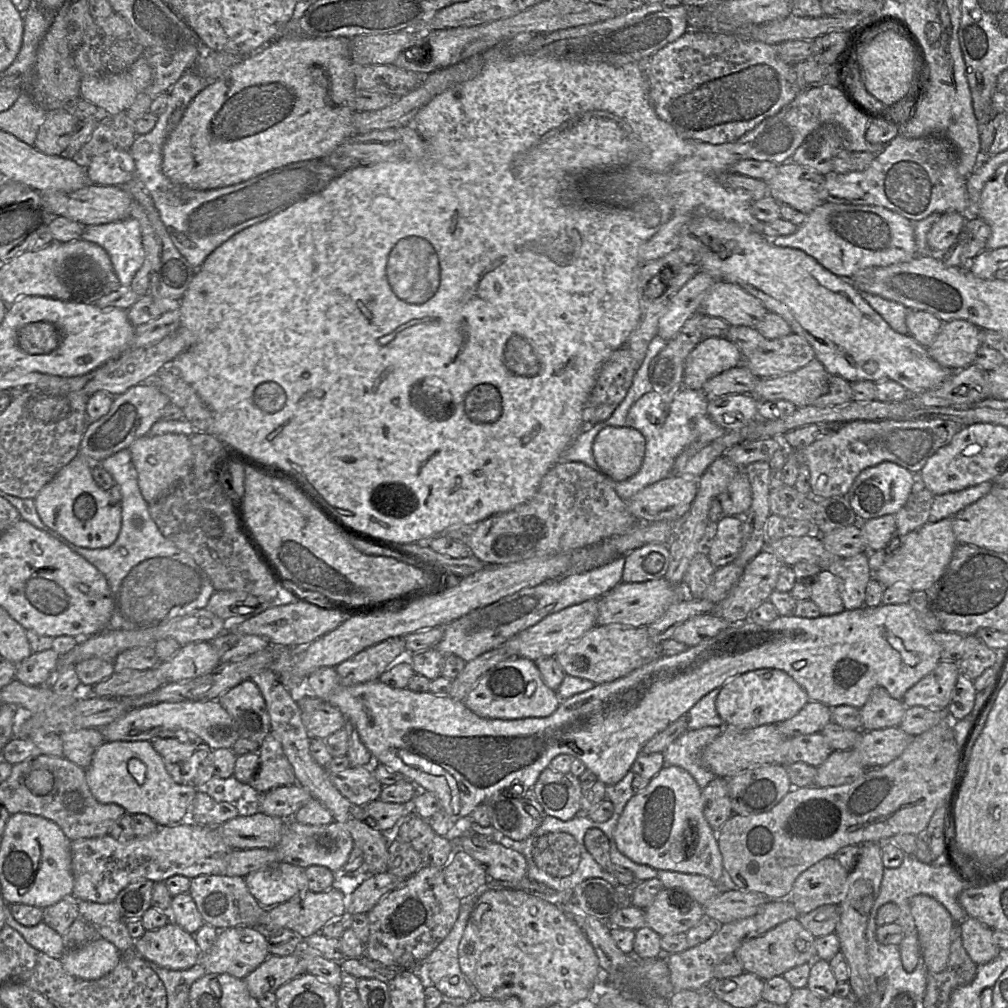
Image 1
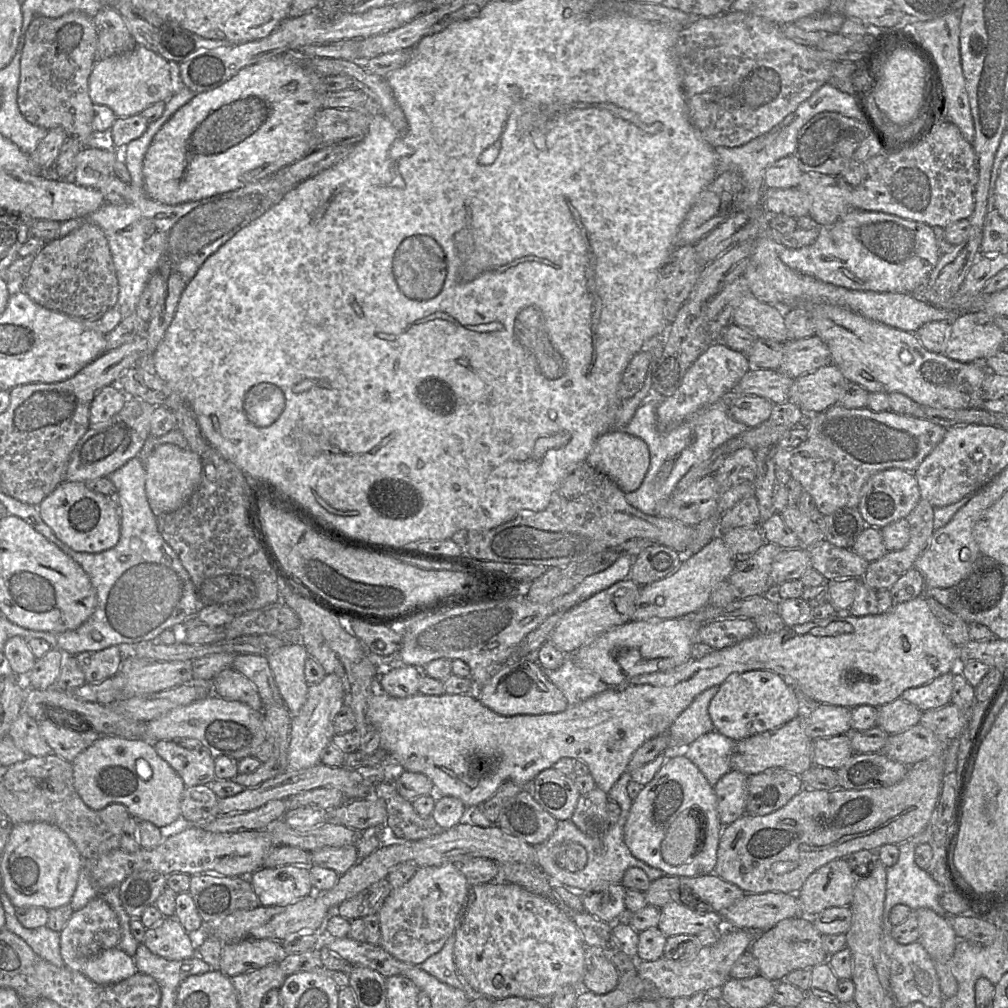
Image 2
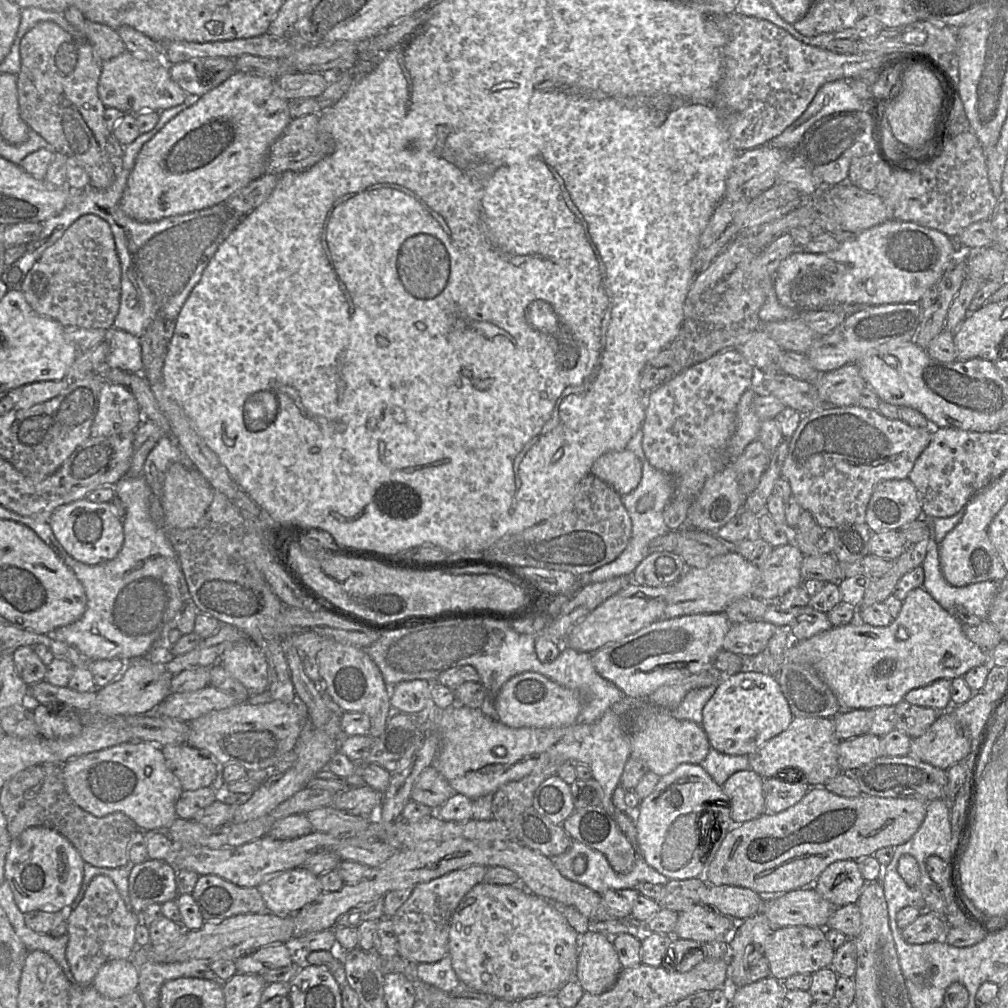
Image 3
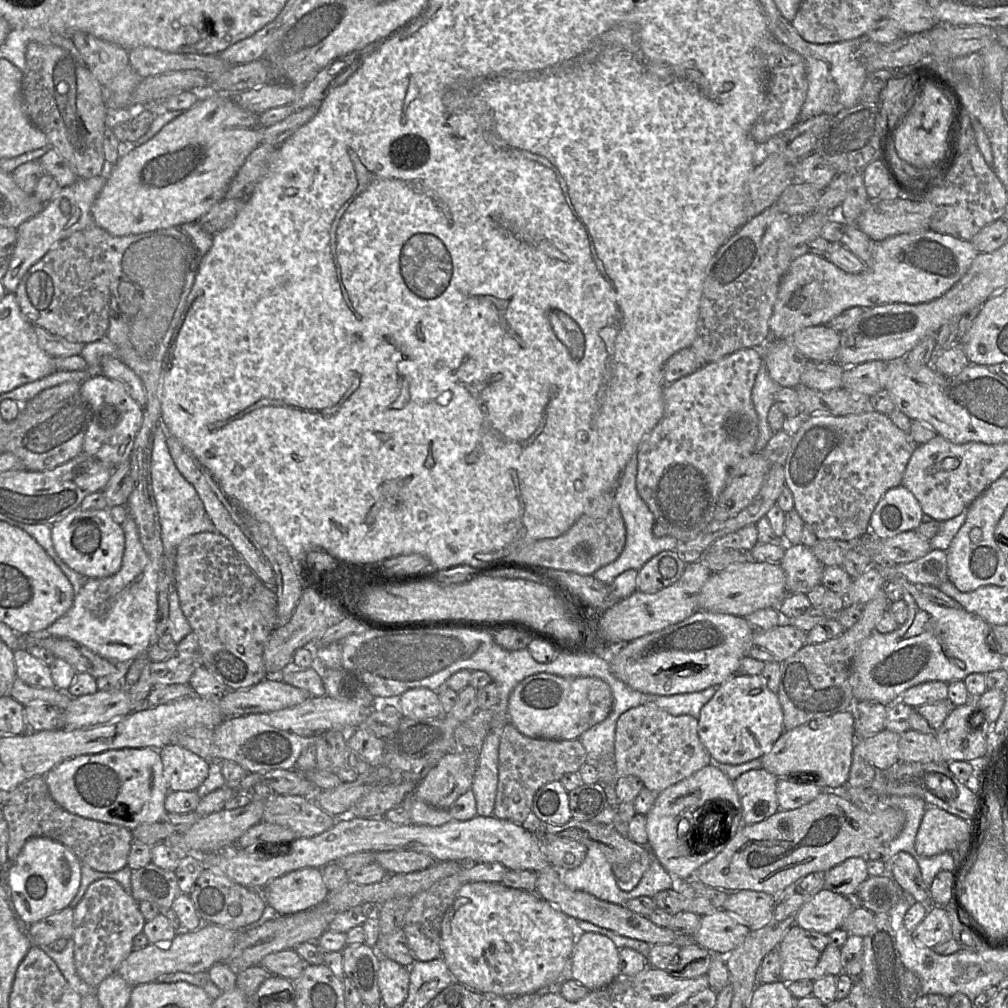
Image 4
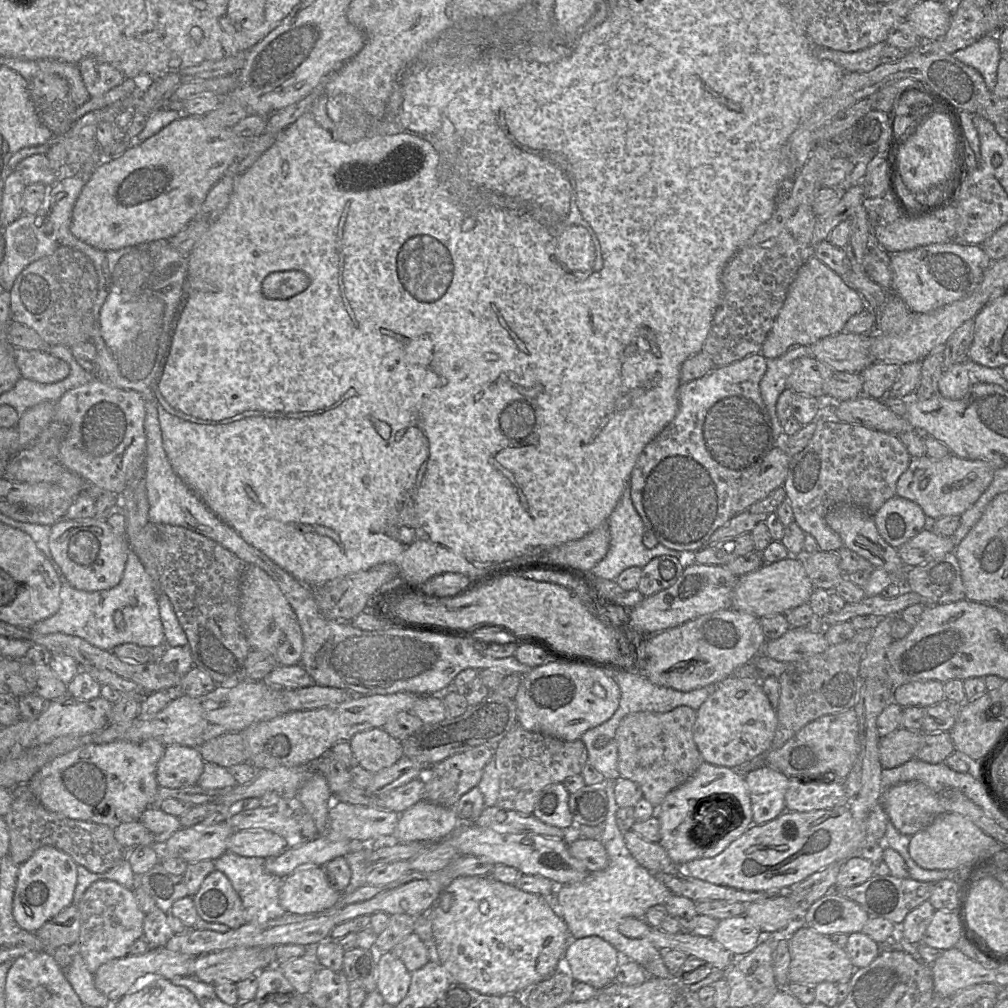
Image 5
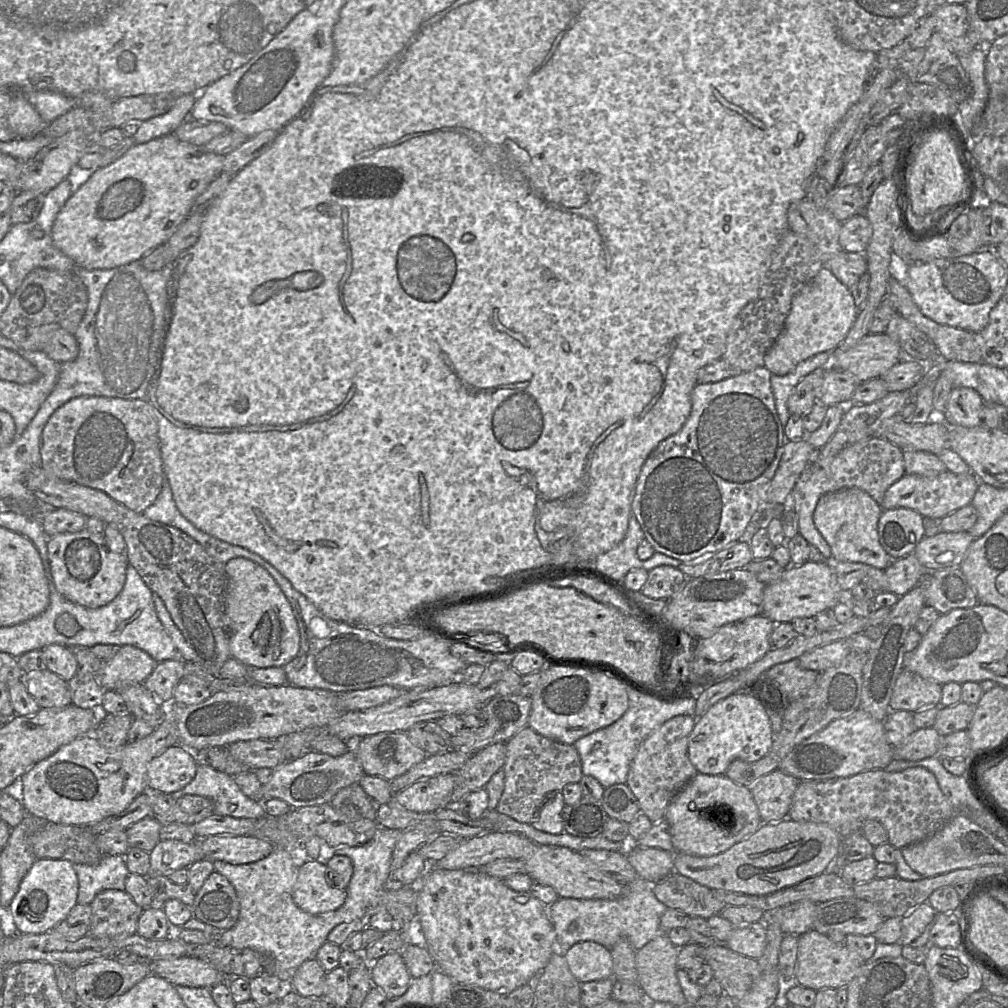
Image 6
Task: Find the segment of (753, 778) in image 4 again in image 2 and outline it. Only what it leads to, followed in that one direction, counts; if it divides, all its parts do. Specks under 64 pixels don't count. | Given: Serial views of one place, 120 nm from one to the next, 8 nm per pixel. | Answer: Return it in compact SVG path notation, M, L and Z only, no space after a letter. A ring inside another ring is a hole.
M731 770L713 787L718 801L718 813L723 826L733 823L746 813L748 776Z

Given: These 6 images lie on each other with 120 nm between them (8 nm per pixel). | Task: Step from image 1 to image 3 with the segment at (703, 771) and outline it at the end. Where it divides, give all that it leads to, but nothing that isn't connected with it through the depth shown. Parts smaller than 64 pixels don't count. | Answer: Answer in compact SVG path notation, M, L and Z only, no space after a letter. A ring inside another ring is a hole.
M712 747L699 765L721 787L734 773L750 769L748 755L728 755Z

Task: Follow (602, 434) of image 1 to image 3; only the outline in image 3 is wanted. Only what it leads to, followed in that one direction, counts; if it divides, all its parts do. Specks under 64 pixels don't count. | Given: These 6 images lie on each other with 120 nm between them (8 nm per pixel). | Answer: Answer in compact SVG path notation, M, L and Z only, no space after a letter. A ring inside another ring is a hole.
M623 449L600 456L590 472L622 496L635 490L640 483L642 464L633 452Z

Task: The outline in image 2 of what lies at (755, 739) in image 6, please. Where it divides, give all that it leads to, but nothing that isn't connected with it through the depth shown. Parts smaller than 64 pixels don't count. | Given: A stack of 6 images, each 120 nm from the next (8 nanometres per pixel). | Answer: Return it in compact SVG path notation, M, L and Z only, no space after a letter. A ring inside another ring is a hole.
M751 670L730 676L719 685L708 707L714 730L740 741L775 730L801 714L801 704L790 682L768 670Z

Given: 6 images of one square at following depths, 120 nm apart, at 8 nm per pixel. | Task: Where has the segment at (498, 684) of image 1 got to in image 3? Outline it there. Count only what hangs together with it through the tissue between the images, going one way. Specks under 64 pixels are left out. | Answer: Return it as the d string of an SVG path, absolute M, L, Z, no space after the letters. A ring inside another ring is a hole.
M523 672L510 678L496 699L498 720L511 728L566 727L577 723L581 712L581 695L562 687L537 672Z

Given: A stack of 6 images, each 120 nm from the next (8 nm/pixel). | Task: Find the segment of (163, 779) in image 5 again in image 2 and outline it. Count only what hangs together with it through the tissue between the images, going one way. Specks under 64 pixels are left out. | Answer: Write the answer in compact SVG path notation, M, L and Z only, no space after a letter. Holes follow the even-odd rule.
M178 741L153 742L156 753L181 777L186 787L210 785L216 779L215 757L202 744L199 748L187 749Z

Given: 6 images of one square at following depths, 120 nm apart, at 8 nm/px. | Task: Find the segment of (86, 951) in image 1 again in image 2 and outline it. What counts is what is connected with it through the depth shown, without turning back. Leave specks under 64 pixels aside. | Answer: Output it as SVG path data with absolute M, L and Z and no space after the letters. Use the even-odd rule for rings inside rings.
M114 947L92 958L83 973L95 983L110 985L131 977L137 971L134 958Z

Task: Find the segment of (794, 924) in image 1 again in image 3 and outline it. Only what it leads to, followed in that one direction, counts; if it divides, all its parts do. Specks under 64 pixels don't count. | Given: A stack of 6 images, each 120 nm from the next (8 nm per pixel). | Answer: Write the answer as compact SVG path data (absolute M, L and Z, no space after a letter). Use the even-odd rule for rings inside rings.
M805 925L787 926L776 929L770 935L764 950L770 967L770 976L784 981L795 974L813 974L814 972L831 967L835 949L826 937L824 928Z

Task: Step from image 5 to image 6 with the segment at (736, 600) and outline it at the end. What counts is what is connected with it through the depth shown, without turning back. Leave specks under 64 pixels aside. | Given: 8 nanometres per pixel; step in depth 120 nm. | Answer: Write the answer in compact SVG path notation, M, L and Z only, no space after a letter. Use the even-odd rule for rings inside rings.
M828 561L810 562L785 568L782 577L763 590L762 613L775 624L791 623L796 618L815 617L819 612L833 607L840 601L836 574Z

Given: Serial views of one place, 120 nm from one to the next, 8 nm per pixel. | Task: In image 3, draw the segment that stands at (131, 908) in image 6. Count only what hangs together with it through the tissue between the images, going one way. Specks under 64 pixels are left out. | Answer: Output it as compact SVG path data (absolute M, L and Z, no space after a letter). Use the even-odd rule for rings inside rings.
M95 876L78 907L67 911L66 920L69 935L66 958L76 983L92 985L105 963L116 959L131 959L136 942L136 928L141 922L140 914L127 908L110 877Z

